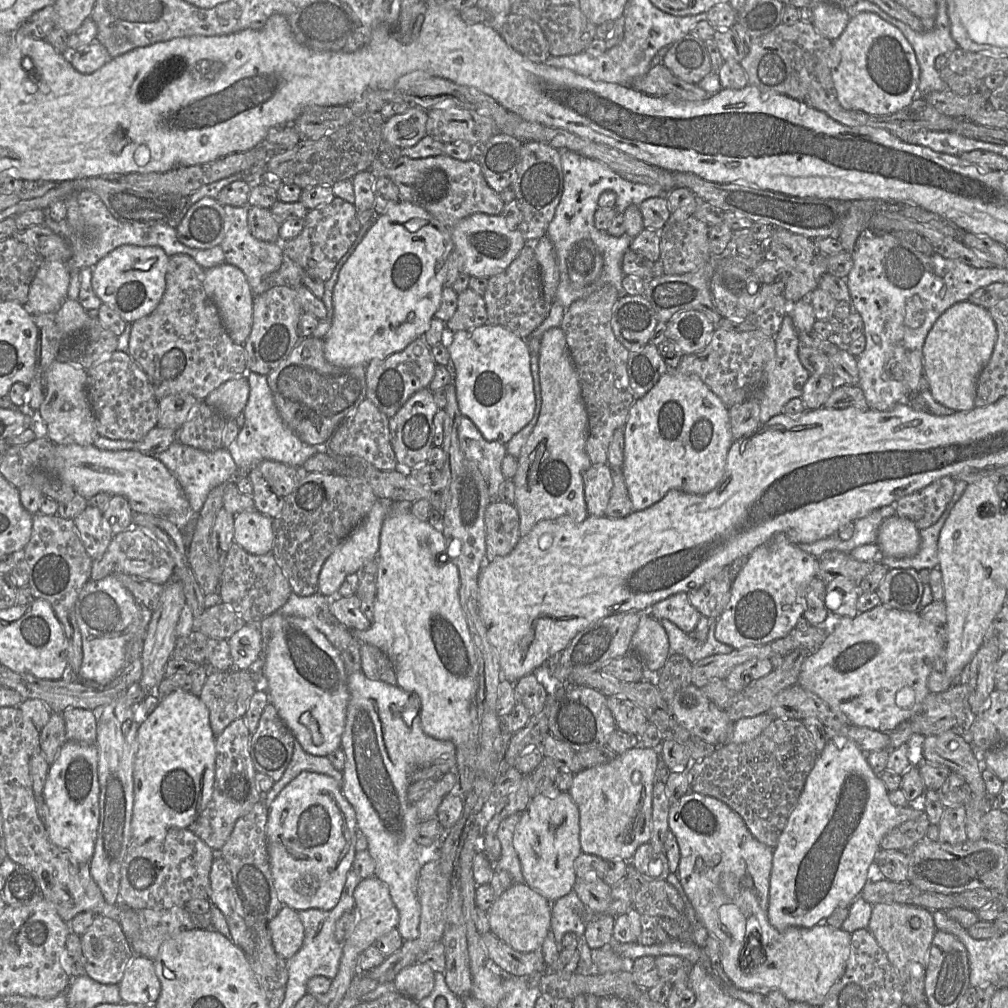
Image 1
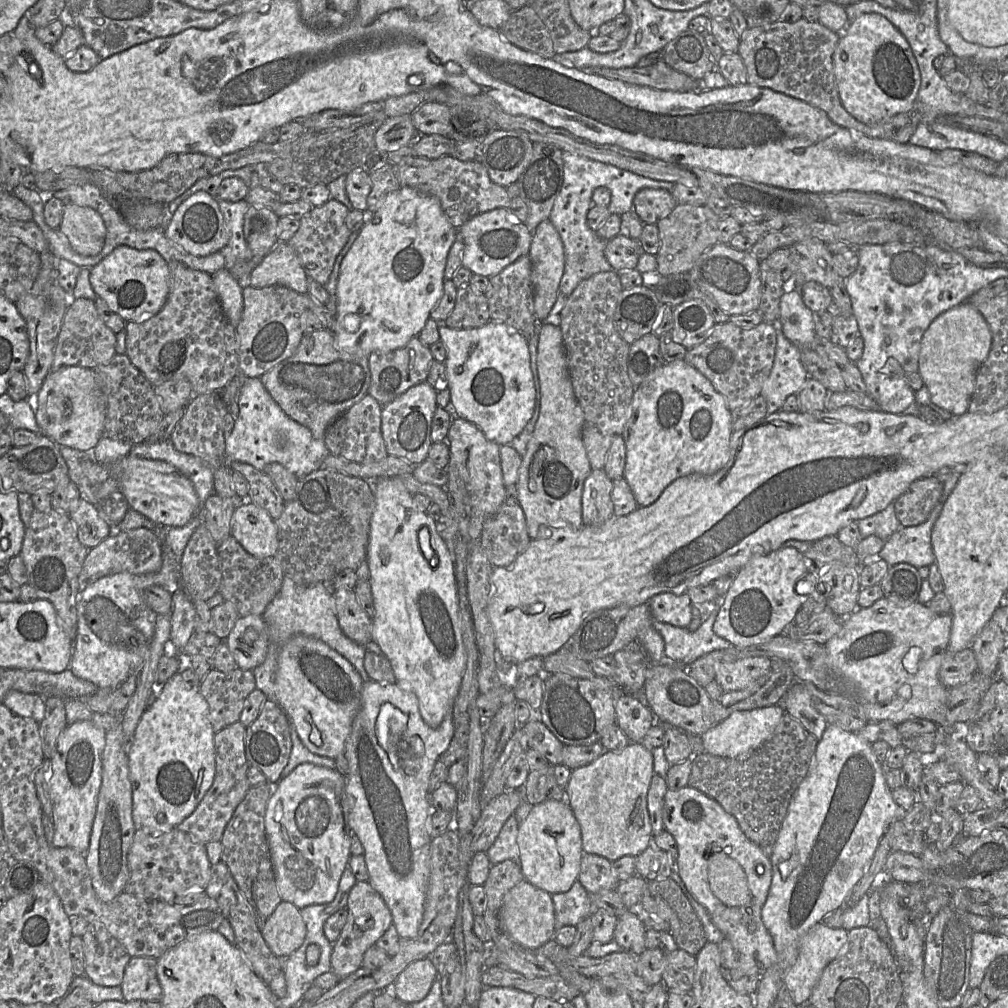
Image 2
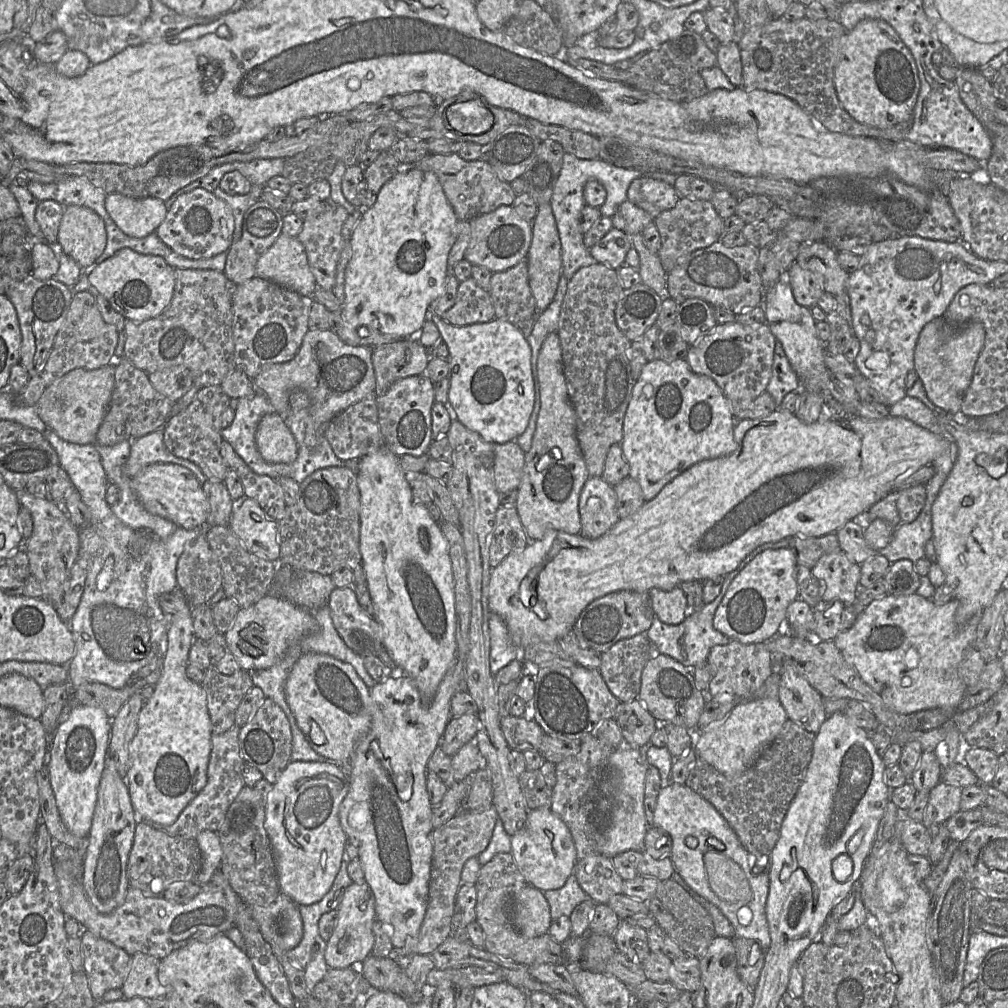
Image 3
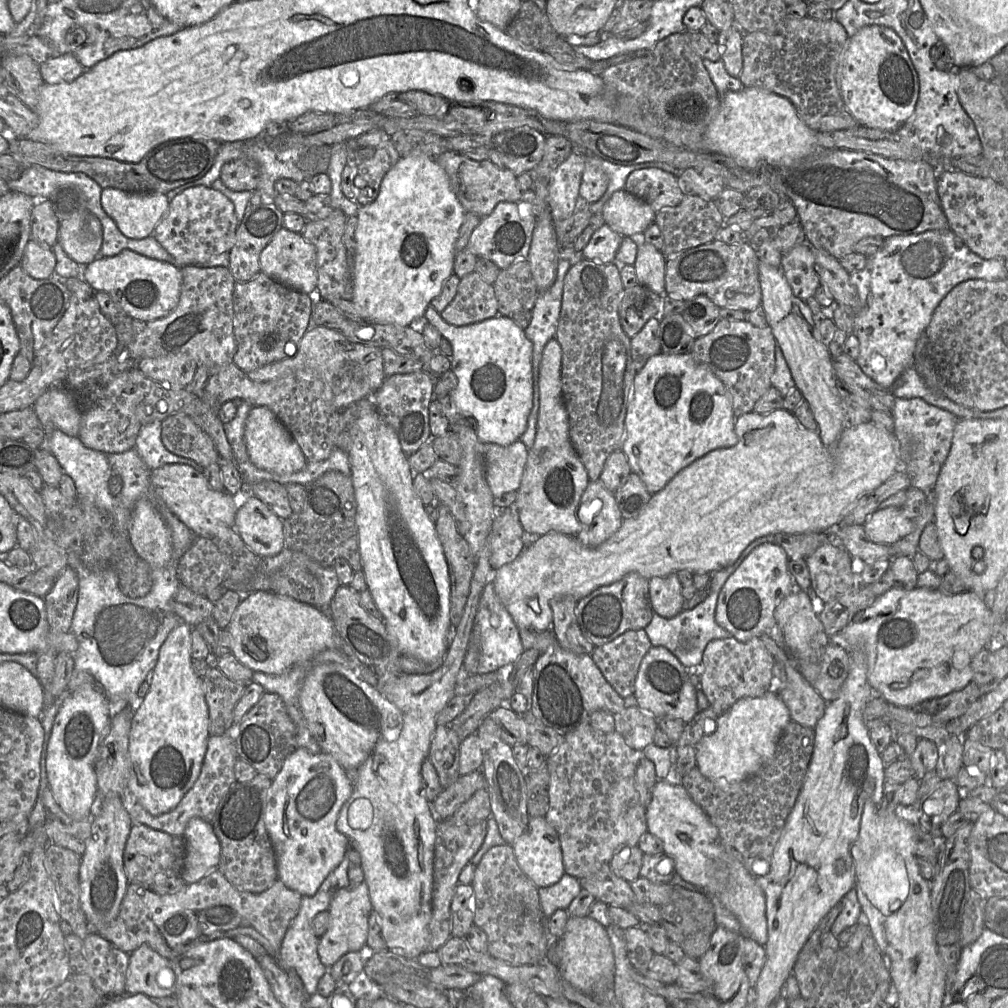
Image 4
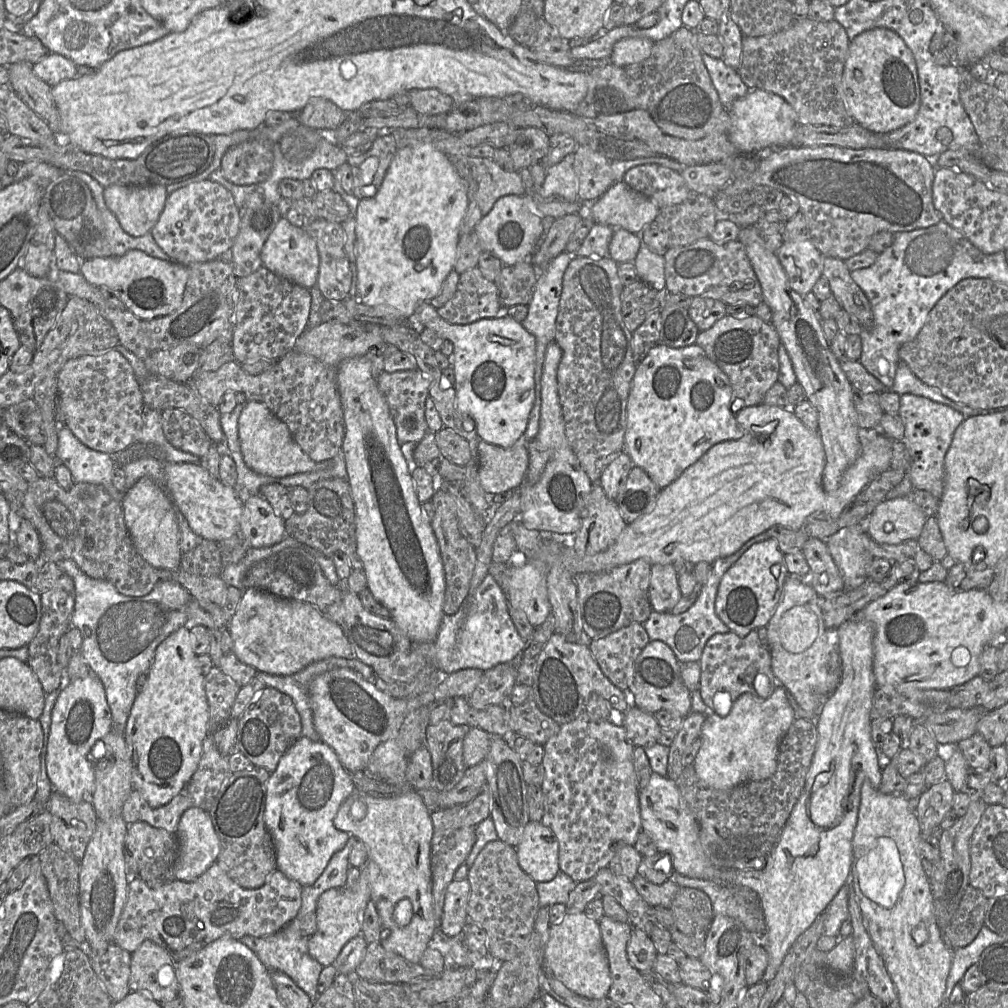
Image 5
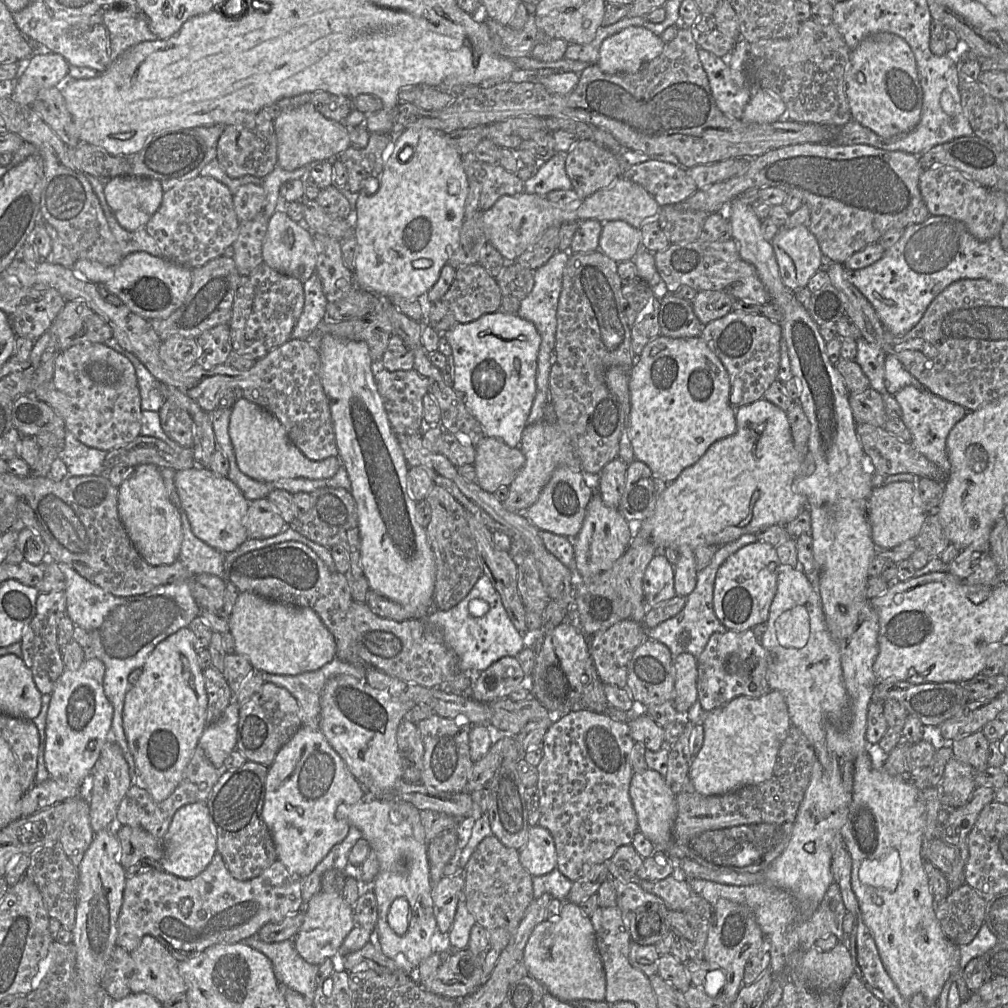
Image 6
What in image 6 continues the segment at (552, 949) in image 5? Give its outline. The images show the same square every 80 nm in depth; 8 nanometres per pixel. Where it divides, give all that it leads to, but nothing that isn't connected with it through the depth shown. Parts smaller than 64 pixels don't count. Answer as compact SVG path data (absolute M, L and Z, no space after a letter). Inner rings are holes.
M563 901L556 918L546 919L533 929L524 950L529 975L561 1001L605 1000L606 977L596 948L592 922L577 904Z

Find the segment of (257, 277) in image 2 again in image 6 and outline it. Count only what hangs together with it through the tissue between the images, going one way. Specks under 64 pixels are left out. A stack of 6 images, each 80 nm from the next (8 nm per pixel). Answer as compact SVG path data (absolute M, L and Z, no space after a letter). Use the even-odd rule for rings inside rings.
M279 195L279 203L277 202L276 211L270 217L262 245L263 262L270 268L304 283L316 272L317 251L311 233L293 221L285 211L280 211L287 207L284 203L288 202Z

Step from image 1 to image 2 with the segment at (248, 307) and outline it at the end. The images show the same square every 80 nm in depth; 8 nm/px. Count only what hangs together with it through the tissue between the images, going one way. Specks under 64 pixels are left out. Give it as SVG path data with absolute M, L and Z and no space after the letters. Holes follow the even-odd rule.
M226 268L214 273L212 280L223 312L231 325L236 328L243 312L243 287Z

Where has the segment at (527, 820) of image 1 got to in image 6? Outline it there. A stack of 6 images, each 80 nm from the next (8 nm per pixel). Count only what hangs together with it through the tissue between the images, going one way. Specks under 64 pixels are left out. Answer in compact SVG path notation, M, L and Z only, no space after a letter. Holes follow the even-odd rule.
M529 828L527 843L519 850L519 861L531 876L548 874L557 867L555 842L546 828Z

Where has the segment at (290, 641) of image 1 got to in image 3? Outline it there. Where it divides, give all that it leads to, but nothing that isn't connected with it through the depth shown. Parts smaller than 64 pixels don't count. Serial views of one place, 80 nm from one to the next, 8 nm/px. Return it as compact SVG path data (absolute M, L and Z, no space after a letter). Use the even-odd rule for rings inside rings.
M310 652L293 665L285 683L286 701L311 748L329 762L349 761L357 742L368 732L372 721L372 700L368 686L352 665L330 655Z

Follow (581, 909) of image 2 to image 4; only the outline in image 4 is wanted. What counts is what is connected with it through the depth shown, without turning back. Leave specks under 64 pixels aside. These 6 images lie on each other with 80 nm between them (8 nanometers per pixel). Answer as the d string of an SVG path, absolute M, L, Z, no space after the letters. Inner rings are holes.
M566 873L557 883L539 887L538 894L544 918L548 919L558 909L566 910L581 889L580 880Z

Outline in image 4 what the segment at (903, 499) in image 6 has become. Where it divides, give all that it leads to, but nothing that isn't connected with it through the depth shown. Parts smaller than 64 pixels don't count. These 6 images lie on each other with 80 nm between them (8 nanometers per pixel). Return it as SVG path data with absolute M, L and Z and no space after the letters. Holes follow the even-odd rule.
M887 507L873 512L863 528L870 541L893 545L909 535L914 530L915 523L905 515L902 508Z

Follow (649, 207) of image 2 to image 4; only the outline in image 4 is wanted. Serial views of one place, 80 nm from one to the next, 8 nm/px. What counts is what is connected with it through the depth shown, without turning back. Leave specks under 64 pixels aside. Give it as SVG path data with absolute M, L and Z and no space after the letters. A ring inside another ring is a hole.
M645 168L631 172L624 189L647 202L656 213L663 208L678 205L685 195L678 178L659 168Z

